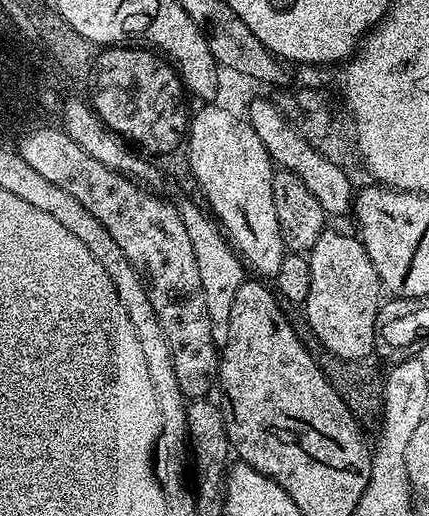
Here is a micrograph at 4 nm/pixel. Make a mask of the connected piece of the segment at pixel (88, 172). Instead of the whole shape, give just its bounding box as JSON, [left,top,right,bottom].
[23,131,219,400]

